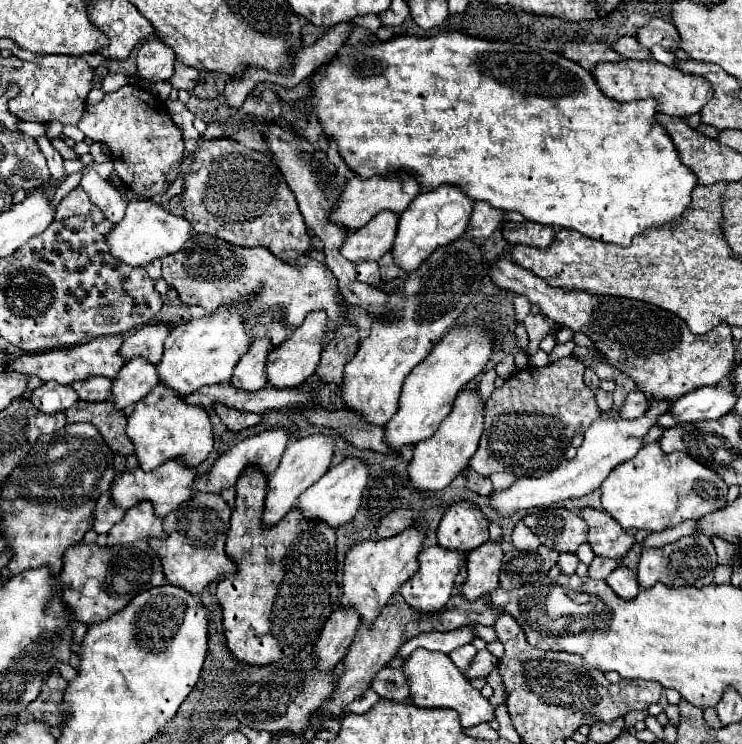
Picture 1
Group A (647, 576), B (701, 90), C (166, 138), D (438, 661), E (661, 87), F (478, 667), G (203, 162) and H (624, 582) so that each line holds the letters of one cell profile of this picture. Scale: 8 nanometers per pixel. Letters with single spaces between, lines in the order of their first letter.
A
B E
C
D
F
G
H

